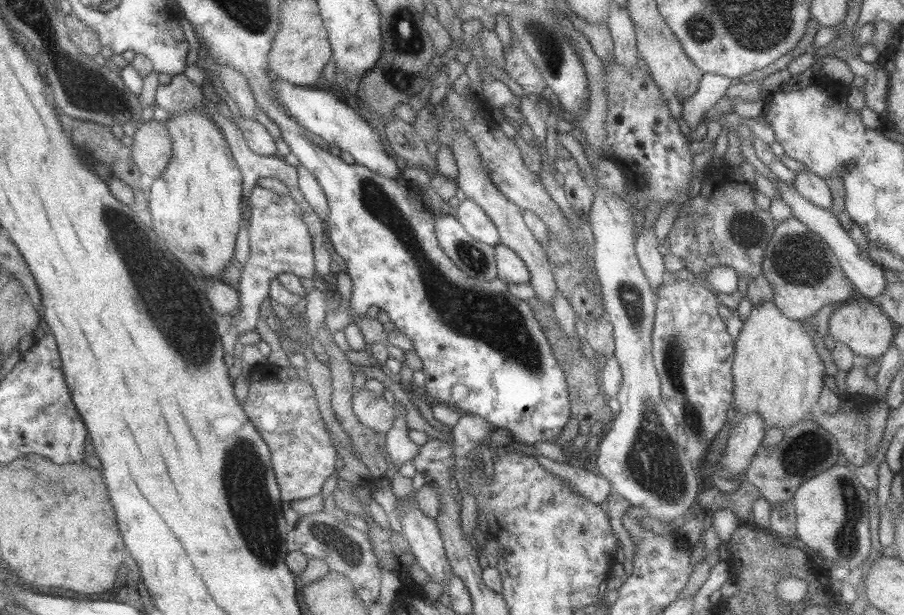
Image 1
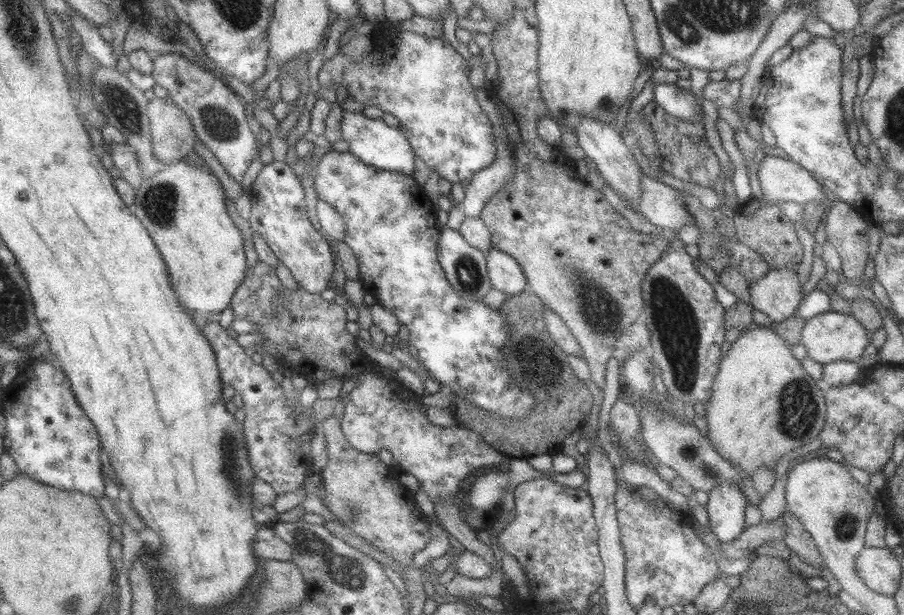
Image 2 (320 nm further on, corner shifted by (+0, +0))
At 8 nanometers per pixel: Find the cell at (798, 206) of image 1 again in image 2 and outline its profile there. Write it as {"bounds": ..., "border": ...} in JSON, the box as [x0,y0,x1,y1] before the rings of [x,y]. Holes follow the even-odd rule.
{"bounds":[653,82,703,127],"border":[[[657,82],[653,86],[653,100],[666,115],[703,127],[699,102],[688,90],[679,89],[674,84]]]}

